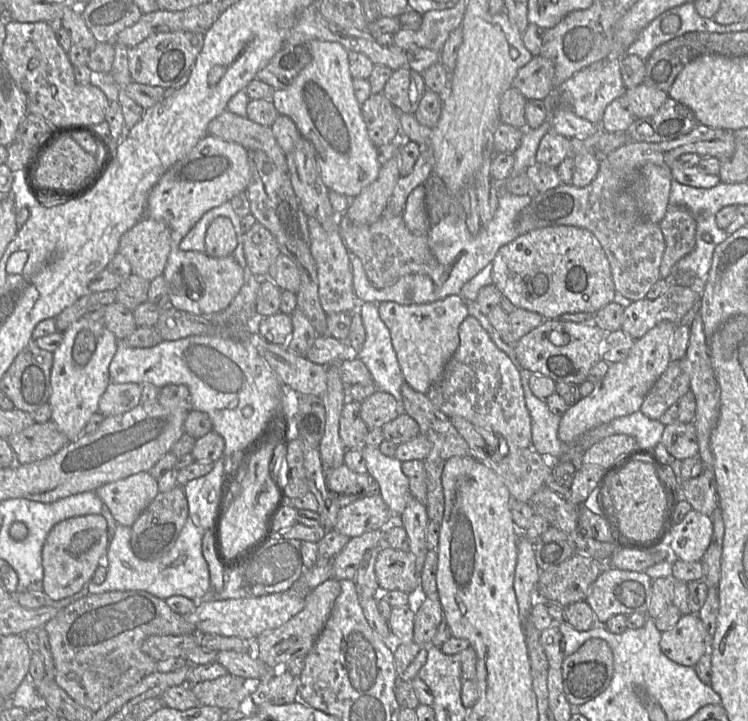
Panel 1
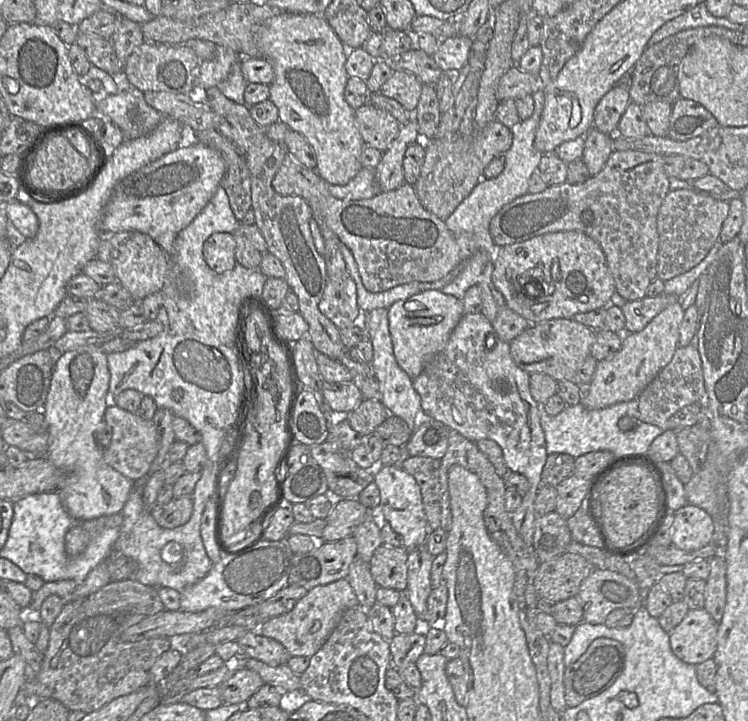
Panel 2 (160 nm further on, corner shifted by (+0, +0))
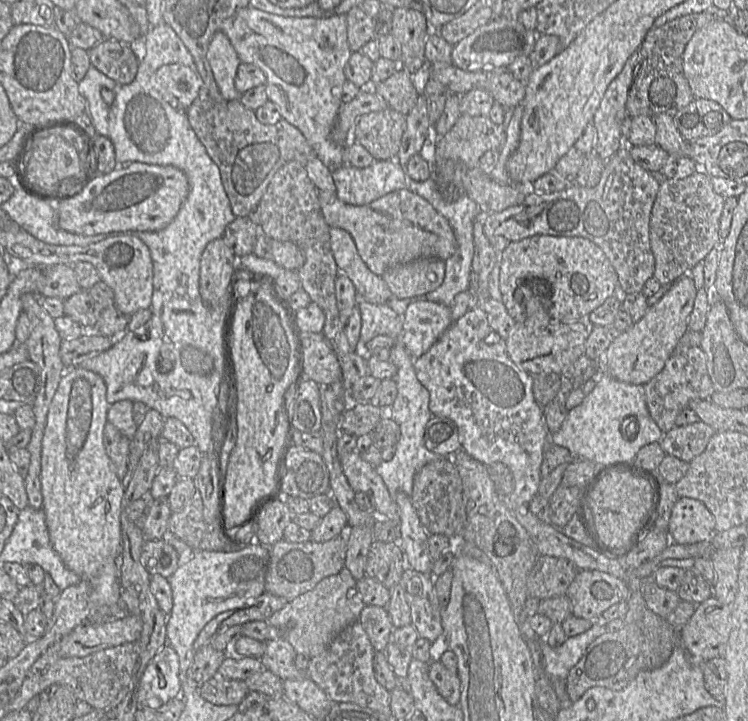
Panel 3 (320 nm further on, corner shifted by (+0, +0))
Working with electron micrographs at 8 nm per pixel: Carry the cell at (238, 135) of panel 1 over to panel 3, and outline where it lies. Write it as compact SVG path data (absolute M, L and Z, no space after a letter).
M407 189L395 190L362 206L343 203L336 194L324 191L318 191L318 198L327 225L344 229L351 235L359 256L377 276L393 266L419 258L446 260L457 248L448 220L427 200Z

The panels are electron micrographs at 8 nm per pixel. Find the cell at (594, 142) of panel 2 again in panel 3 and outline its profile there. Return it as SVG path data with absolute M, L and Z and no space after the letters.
M639 49L626 61L622 71L607 87L592 124L596 129L594 152L604 161L622 146L621 124L626 116L626 101L640 65Z

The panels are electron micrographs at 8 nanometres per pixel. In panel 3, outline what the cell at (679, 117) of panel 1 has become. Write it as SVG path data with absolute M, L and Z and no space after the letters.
M695 98L673 116L673 122L687 141L714 135L731 120L718 103L702 98Z

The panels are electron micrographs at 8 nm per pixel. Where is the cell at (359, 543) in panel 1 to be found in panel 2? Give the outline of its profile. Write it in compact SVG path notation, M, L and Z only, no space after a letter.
M353 536L335 542L324 542L309 552L293 554L288 577L289 585L297 585L308 591L318 585L325 585L346 578L349 567L357 556L357 543Z

